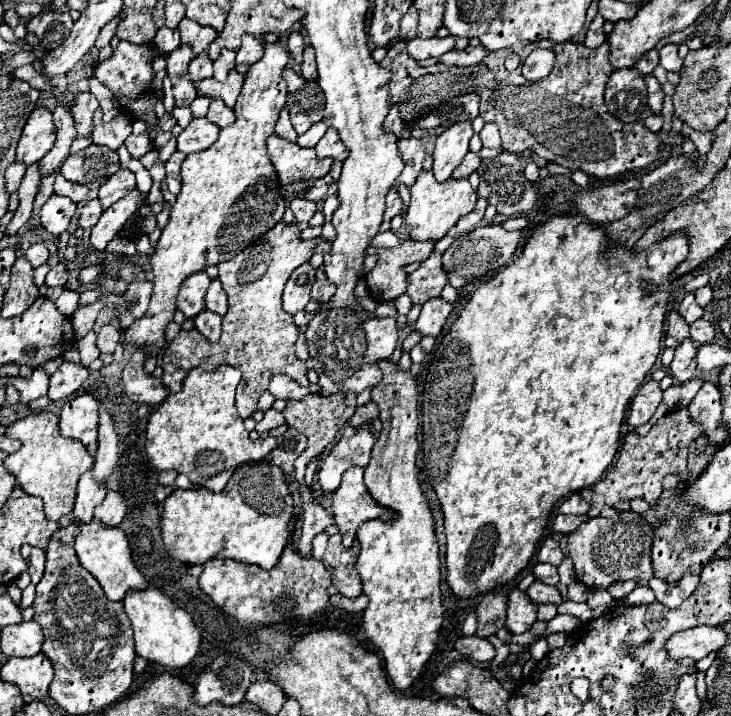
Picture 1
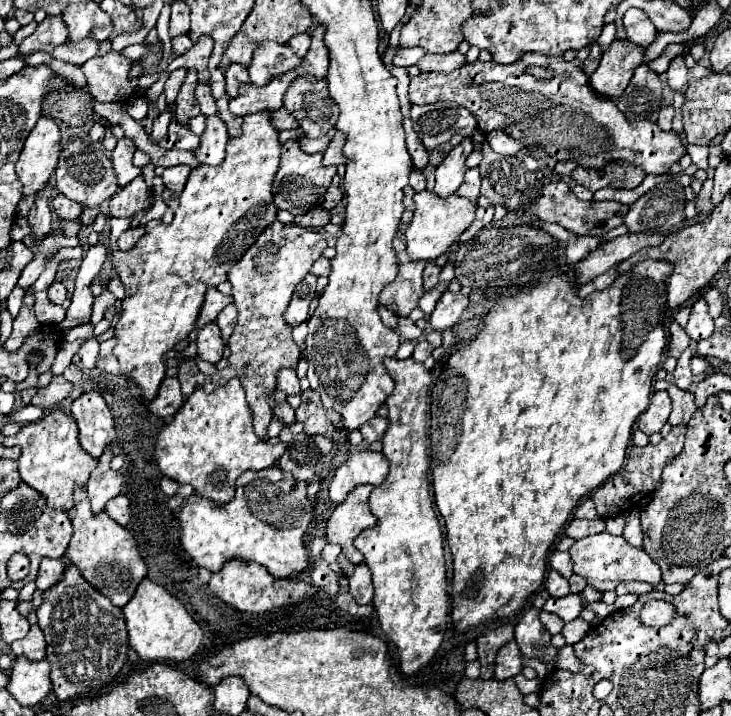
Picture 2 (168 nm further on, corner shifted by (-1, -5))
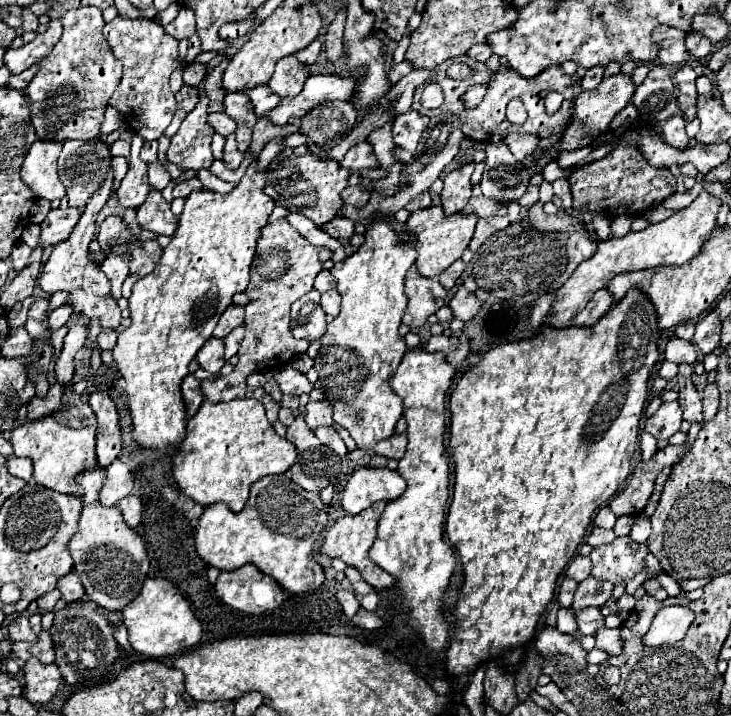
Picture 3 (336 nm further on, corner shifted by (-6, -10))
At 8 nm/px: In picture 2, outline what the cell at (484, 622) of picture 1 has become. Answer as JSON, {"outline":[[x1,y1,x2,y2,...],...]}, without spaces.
{"outline":[[505,623,497,629,489,629,477,637,477,653,481,663,481,679,493,679,493,661,501,645,513,639,513,623]]}

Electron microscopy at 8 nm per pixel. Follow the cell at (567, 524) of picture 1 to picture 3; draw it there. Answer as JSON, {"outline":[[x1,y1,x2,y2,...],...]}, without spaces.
{"outline":[[594,528,588,536,586,536,586,542,590,546,600,546,600,544,610,544,612,540,616,538,614,530,604,530,604,528]]}

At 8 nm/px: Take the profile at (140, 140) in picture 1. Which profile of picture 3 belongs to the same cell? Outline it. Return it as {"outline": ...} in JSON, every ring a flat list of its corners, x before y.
{"outline":[[182,86,182,88,176,92,176,102,178,102,178,110,176,110,176,114,174,114,172,124,166,128,166,136,168,136,168,138,172,138,172,136,178,132,178,128,180,128,182,120,186,118,186,114,198,104,198,88]]}

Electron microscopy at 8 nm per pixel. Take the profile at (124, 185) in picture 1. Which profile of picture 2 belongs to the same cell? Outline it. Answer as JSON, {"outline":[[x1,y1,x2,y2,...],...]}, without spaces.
{"outline":[[143,175,133,179,131,183,123,185,111,199,109,199,109,215,111,217,133,217,135,213,149,209,149,187,143,181]]}

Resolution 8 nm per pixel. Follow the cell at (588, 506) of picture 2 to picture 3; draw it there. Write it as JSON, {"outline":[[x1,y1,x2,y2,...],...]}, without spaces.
{"outline":[[602,506,600,510,598,510,598,514,594,516,594,524,596,526,600,526,600,528,614,528,614,524,616,524,616,514,610,510,610,506]]}

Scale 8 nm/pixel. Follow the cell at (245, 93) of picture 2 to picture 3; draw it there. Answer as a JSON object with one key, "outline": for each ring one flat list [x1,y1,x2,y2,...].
{"outline":[[318,74,308,76,304,90,296,98,284,98,272,114,266,114,276,124,286,124,292,116,306,116,312,108,326,100,352,100,356,94,358,76,332,76,332,74]]}

